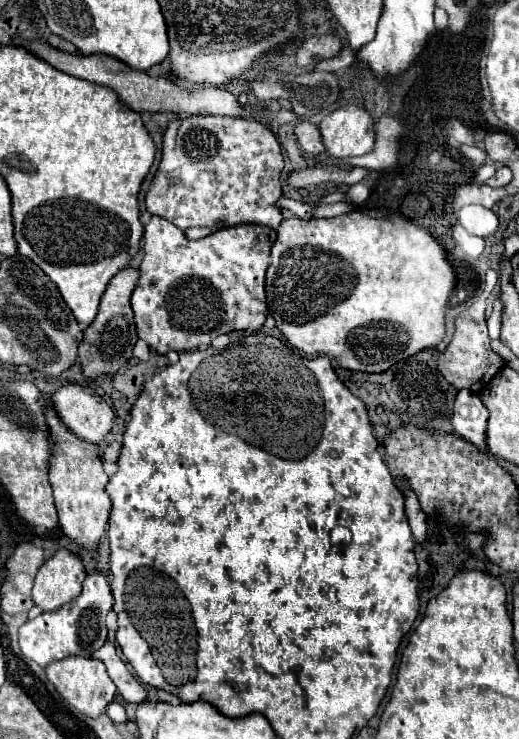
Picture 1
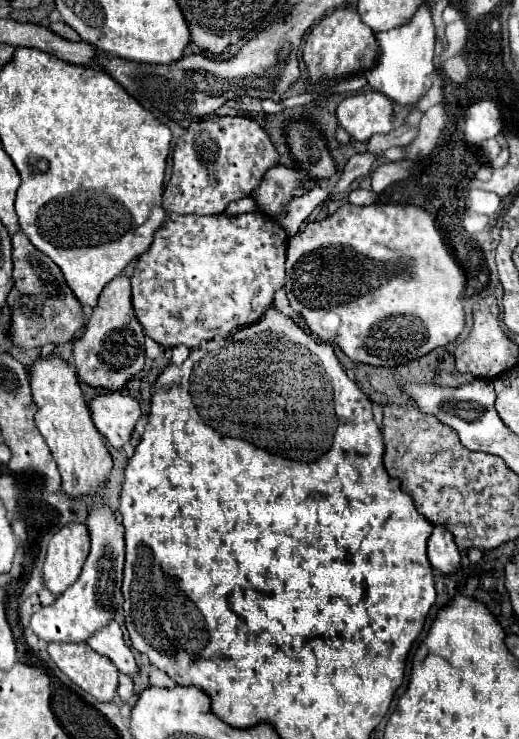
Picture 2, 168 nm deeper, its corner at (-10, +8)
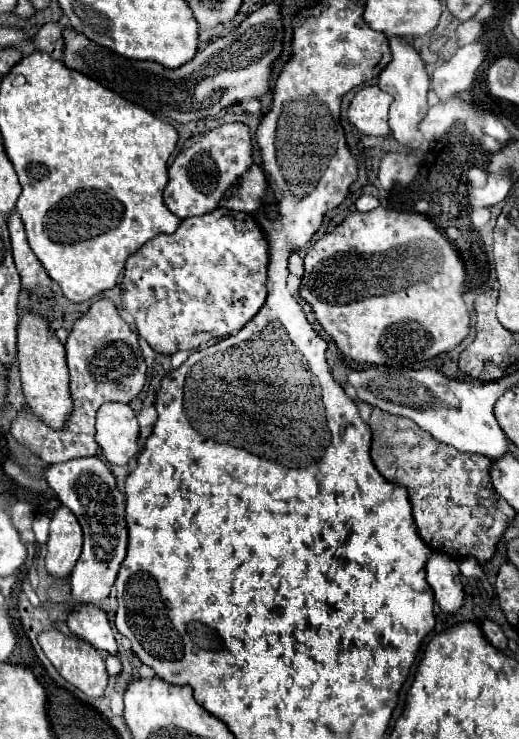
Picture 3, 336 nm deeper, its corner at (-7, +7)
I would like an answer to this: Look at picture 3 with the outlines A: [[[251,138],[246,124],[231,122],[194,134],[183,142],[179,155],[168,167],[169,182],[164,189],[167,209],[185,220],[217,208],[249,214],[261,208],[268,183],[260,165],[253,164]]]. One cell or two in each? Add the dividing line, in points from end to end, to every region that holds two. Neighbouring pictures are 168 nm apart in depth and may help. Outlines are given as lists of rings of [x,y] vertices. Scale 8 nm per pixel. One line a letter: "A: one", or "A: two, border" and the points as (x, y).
A: two, border (252, 163), (220, 197), (218, 201), (219, 207)

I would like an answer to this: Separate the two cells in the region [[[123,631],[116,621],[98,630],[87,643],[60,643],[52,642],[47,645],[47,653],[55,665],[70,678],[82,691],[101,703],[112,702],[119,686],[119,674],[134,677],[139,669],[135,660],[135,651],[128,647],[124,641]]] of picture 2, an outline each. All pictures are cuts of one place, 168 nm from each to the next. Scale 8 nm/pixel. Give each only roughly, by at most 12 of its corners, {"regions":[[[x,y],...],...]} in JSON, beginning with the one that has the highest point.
{"regions":[[[116,621],[87,644],[110,658],[122,674],[139,674],[135,651]],[[52,642],[51,660],[98,702],[112,702],[121,672],[87,643]]]}

